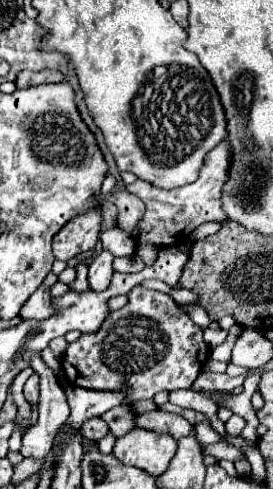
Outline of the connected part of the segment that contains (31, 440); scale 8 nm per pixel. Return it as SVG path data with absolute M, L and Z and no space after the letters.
M34 356L30 366L40 376L40 402L38 402L38 422L22 438L22 456L44 458L50 448L56 430L66 422L70 410L66 404L66 394L58 384L54 372L42 362L40 356Z

